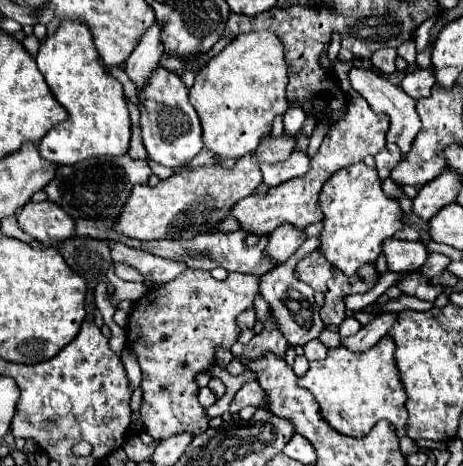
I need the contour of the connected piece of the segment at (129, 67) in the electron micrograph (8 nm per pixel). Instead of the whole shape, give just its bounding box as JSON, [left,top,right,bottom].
[126,23,164,89]

